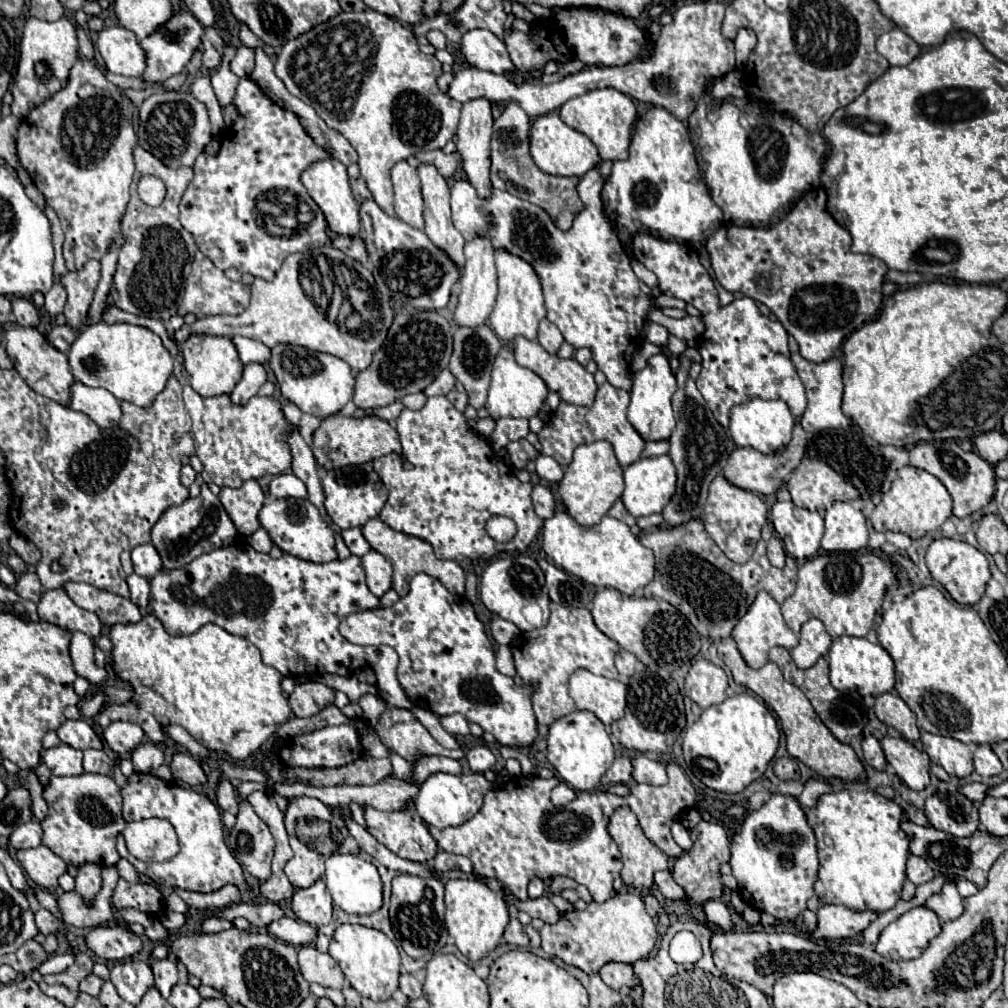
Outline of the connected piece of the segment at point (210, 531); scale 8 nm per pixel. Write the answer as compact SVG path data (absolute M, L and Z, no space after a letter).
M207 484L201 486L201 494L197 498L187 498L183 504L167 508L167 512L163 512L163 516L151 528L151 542L163 560L163 570L181 568L195 560L199 554L233 544L235 538L237 538L235 524L231 522L223 504L209 490Z

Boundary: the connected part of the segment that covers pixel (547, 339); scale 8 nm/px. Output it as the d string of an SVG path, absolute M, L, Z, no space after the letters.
M543 318L543 320L539 322L539 344L541 344L547 352L551 352L551 354L557 354L559 346L563 344L563 334L561 334L559 328L557 328L553 322L549 322L547 318Z

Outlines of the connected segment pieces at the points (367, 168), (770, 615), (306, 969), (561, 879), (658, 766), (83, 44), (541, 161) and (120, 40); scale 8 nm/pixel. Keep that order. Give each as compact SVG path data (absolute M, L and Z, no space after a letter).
M375 10L341 12L341 14L337 14L335 18L331 18L331 20L323 22L323 24L315 26L313 30L305 32L303 36L299 36L299 38L295 38L295 40L289 40L289 42L281 48L281 52L277 54L277 58L275 58L275 74L285 82L287 90L289 90L293 96L301 98L305 104L309 104L311 108L315 108L315 112L325 120L325 124L327 124L329 128L341 132L341 134L349 140L349 144L351 144L351 146L357 150L357 154L359 154L361 178L367 182L367 188L371 190L375 202L377 202L389 216L395 216L395 210L393 210L393 184L391 184L391 176L389 176L391 168L393 168L397 162L407 160L409 156L417 154L419 150L421 150L421 152L429 152L429 150L443 148L443 146L455 136L455 132L457 132L461 104L455 102L455 100L451 100L449 96L445 96L445 94L439 90L439 86L437 86L437 78L443 74L441 62L439 62L435 56L427 56L427 54L423 54L423 52L419 50L417 40L415 40L415 36L413 36L411 30L403 28L397 20L393 20L393 18L389 18L389 16L383 16L383 14L375 12Z
M759 592L751 604L751 608L747 610L747 614L737 622L737 626L733 628L731 636L735 638L737 642L737 648L739 652L743 654L745 662L751 666L751 668L761 668L763 664L767 664L767 654L773 646L783 646L787 650L795 648L797 644L797 634L785 624L783 616L781 616L781 608L779 604L767 594L767 592Z
M313 944L299 948L299 966L307 982L317 982L327 988L341 988L345 984L345 976L339 964L329 954L315 950Z
M555 876L551 880L551 886L549 886L549 892L551 894L559 894L561 890L565 888L577 888L577 882L573 878L567 878L567 876Z
M647 756L633 758L633 778L635 778L635 782L653 784L653 786L667 784L665 766L661 762L655 762L655 760L647 758Z
M75 24L77 26L77 40L79 40L79 52L85 56L85 58L89 58L89 60L93 60L93 54L95 54L95 48L93 48L93 44L91 44L91 40L89 40L89 36L87 36L87 32L83 30L83 26L79 26L79 24Z
M549 112L549 114L543 114L543 116L535 118L533 126L531 126L529 140L531 140L531 156L533 156L535 164L547 174L583 176L591 168L595 168L599 164L599 160L601 160L597 148L593 146L593 142L585 134L569 128L559 118L559 112Z
M123 26L99 32L97 50L101 52L107 70L121 76L141 76L147 68L147 54L139 46L135 34Z

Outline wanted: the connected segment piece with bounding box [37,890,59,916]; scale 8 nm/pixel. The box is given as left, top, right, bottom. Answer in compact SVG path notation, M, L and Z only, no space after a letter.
M39 890L39 892L37 892L37 900L39 900L41 908L47 908L47 910L51 910L55 916L59 916L59 910L57 910L57 900L55 900L49 892Z

